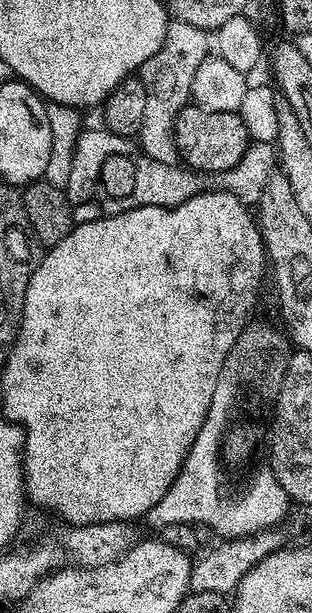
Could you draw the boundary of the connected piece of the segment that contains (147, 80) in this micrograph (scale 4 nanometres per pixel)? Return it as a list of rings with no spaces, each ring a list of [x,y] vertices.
[[[170,19],[169,25],[167,26],[167,34],[165,35],[165,45],[162,46],[157,53],[151,58],[147,58],[147,62],[145,65],[139,69],[139,79],[143,82],[143,86],[147,90],[147,117],[155,118],[158,116],[159,119],[165,120],[165,128],[173,129],[175,126],[175,118],[178,116],[180,112],[183,111],[184,108],[190,103],[191,97],[189,95],[189,91],[191,90],[191,81],[195,78],[195,70],[199,70],[199,62],[203,62],[203,58],[205,56],[210,55],[211,52],[211,36],[208,31],[200,29],[199,26],[191,26],[188,22],[183,22],[177,19]]]

